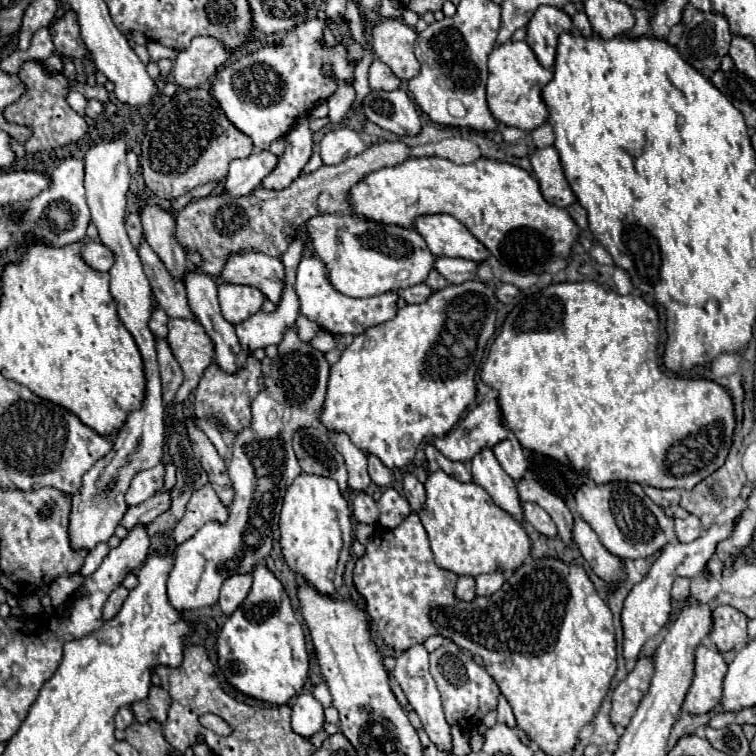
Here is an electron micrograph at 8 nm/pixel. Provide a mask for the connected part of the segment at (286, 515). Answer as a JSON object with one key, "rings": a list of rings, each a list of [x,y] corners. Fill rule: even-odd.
{"rings":[[[299,474],[293,484],[287,488],[281,520],[281,552],[287,562],[287,566],[303,578],[307,584],[311,584],[319,594],[323,596],[339,596],[341,590],[341,576],[339,570],[339,554],[343,546],[347,550],[353,542],[353,524],[351,524],[351,512],[349,506],[339,492],[339,486],[331,478],[315,476],[315,474]]]}

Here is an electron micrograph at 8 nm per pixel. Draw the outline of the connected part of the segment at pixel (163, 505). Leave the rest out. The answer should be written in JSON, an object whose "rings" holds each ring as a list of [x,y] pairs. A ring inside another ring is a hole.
{"rings":[[[171,490],[159,492],[159,494],[155,494],[153,498],[149,498],[147,502],[143,502],[139,506],[131,506],[125,512],[121,524],[127,530],[131,530],[135,526],[149,526],[157,516],[167,512],[167,508],[171,508]]]}

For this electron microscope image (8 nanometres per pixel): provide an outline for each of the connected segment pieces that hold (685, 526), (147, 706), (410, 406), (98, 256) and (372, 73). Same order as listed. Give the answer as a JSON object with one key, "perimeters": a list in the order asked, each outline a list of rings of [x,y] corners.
{"perimeters":[[[[687,516],[685,520],[675,520],[675,534],[679,542],[693,542],[701,534],[701,522],[697,516]]],[[[151,686],[151,692],[147,696],[147,700],[141,700],[141,702],[135,702],[131,706],[137,722],[145,724],[149,720],[155,720],[159,724],[165,724],[165,718],[167,718],[167,708],[171,706],[171,696],[167,694],[167,690],[163,688],[157,688],[157,686]]],[[[471,280],[433,292],[423,304],[405,304],[393,320],[355,336],[329,372],[329,388],[321,414],[325,430],[347,434],[361,452],[377,456],[387,468],[403,468],[413,462],[423,438],[447,434],[475,398],[475,374],[487,340],[495,332],[495,304],[493,290],[479,280]]],[[[87,242],[83,246],[83,252],[81,252],[85,264],[89,268],[95,268],[97,272],[107,272],[113,264],[113,256],[109,252],[109,248],[105,248],[103,244],[99,242]]],[[[375,58],[369,68],[369,84],[373,90],[385,90],[385,92],[393,92],[401,88],[401,80],[379,58]]]]}

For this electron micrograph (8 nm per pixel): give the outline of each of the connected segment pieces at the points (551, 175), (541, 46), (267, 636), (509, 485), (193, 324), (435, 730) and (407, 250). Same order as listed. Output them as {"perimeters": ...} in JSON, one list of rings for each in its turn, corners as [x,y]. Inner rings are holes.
{"perimeters":[[[[555,146],[535,150],[531,154],[531,166],[535,172],[535,178],[541,186],[541,192],[549,204],[555,204],[559,208],[567,208],[575,202],[575,194],[571,192],[563,168],[559,162],[559,152]]],[[[539,6],[529,20],[525,42],[545,68],[553,68],[557,38],[563,32],[573,32],[573,22],[561,8]]],[[[263,566],[253,570],[253,586],[251,586],[249,596],[227,618],[227,622],[223,624],[223,628],[217,636],[217,666],[231,688],[235,688],[237,692],[251,696],[255,700],[267,702],[267,704],[287,704],[293,696],[297,696],[301,692],[301,688],[307,680],[309,656],[307,656],[301,624],[295,618],[295,612],[291,608],[291,602],[289,602],[289,596],[285,592],[283,584]]],[[[487,448],[481,450],[471,462],[473,462],[471,464],[473,482],[483,486],[499,508],[503,508],[515,520],[521,522],[523,520],[523,506],[521,506],[519,494],[515,492],[515,482],[511,480],[511,476],[507,476],[503,472],[499,460],[495,460],[493,450],[487,450]]],[[[173,318],[167,326],[169,346],[185,374],[177,396],[171,402],[171,406],[175,406],[179,402],[185,402],[187,396],[197,388],[203,372],[211,366],[215,358],[215,344],[211,344],[205,328],[195,318]]],[[[415,644],[409,650],[405,650],[403,654],[397,656],[397,664],[395,664],[395,672],[393,672],[395,680],[399,682],[399,686],[403,688],[409,704],[413,706],[413,710],[419,714],[423,730],[427,732],[427,736],[431,738],[431,742],[445,754],[451,754],[453,750],[453,738],[451,738],[451,728],[445,720],[443,708],[441,708],[441,698],[439,698],[439,690],[435,686],[435,680],[429,672],[429,652],[425,650],[423,644]]],[[[321,214],[307,222],[307,234],[307,242],[329,268],[333,288],[351,298],[369,298],[421,284],[435,268],[435,256],[427,248],[423,236],[411,228],[385,226],[351,214]]]]}

